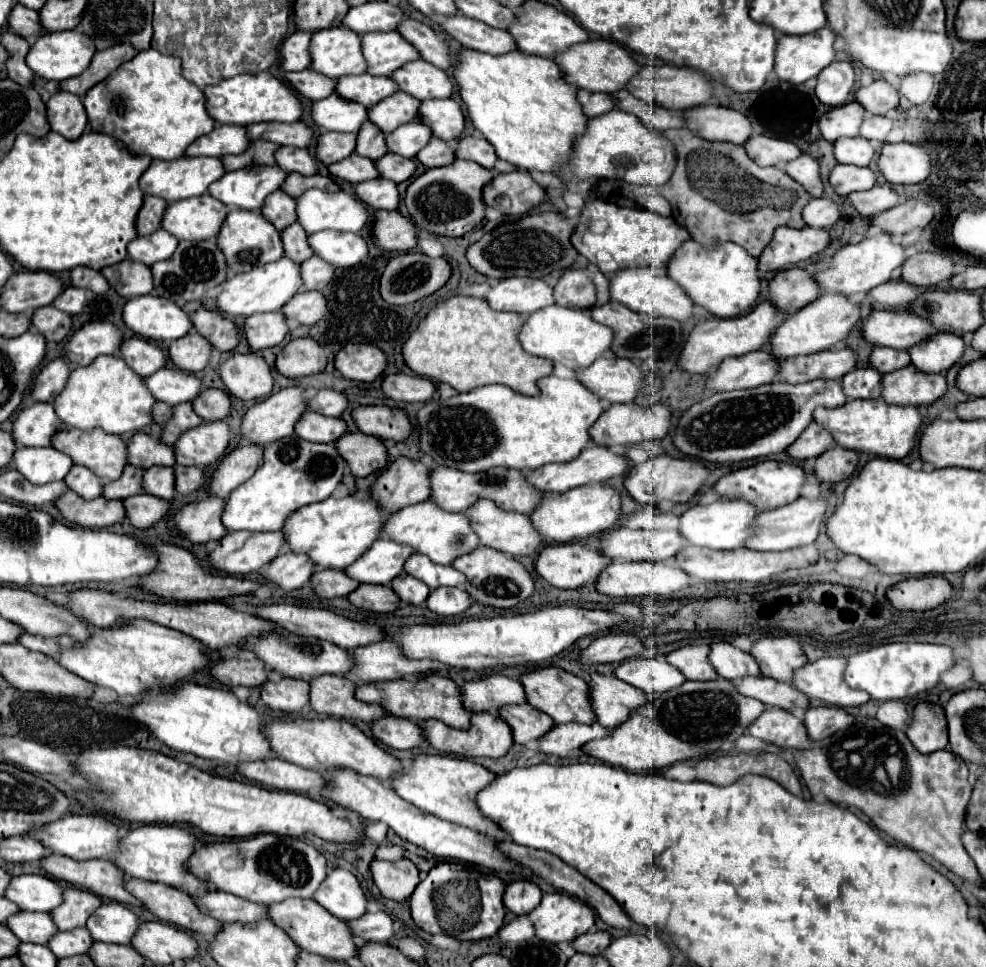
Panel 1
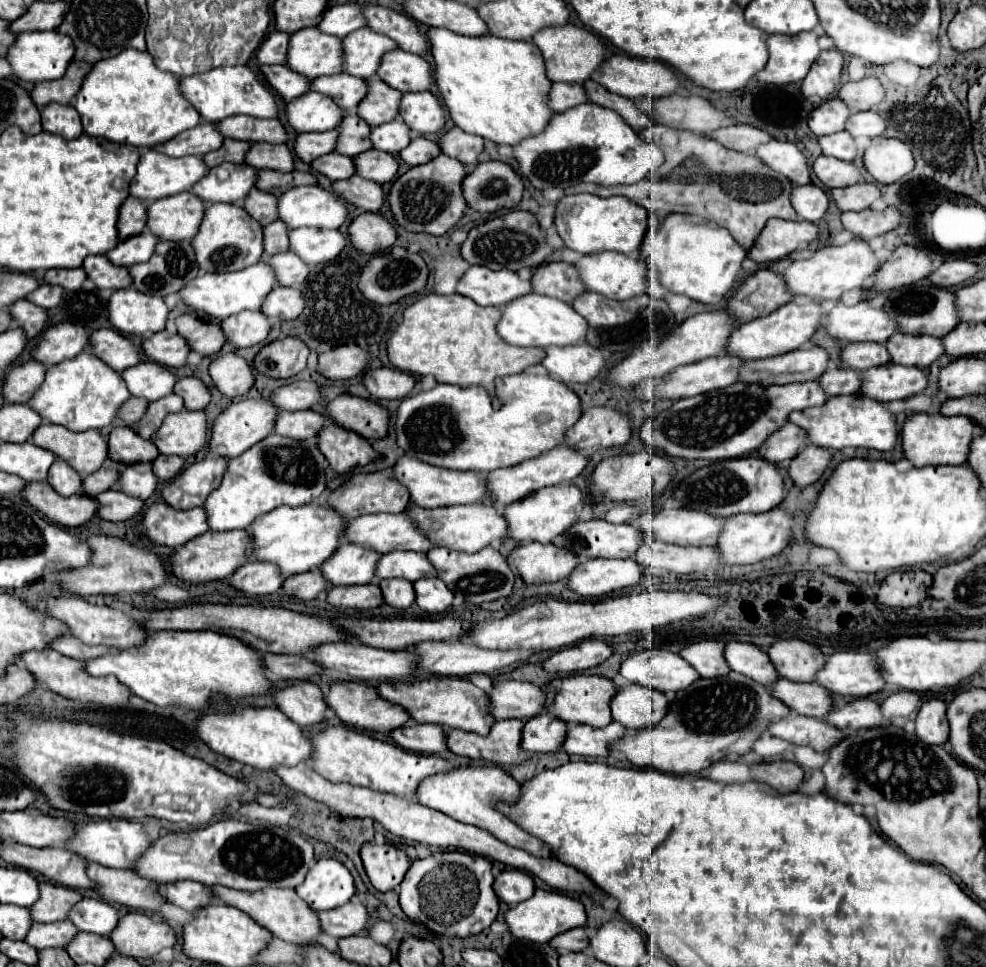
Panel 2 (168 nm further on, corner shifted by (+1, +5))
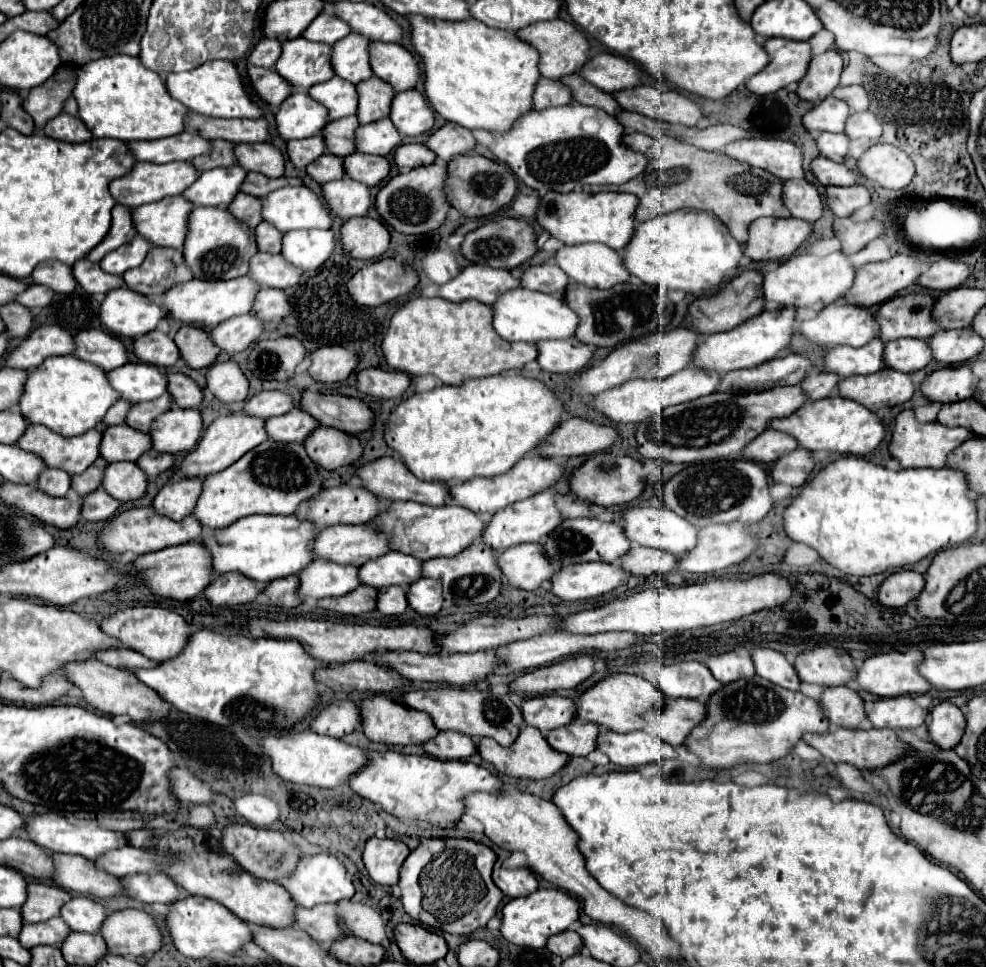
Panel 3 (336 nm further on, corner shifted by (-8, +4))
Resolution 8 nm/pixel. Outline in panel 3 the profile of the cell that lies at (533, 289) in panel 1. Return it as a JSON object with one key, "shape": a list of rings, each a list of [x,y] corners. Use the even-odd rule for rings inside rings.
{"shape":[[[471,264],[463,268],[453,280],[441,284],[437,294],[449,302],[479,300],[483,304],[493,304],[499,294],[517,286],[519,280],[513,278],[509,270],[495,270],[481,264]]]}

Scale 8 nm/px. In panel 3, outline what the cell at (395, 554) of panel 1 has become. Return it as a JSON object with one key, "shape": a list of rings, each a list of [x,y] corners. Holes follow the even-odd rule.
{"shape":[[[315,558],[303,572],[299,572],[297,594],[301,600],[307,598],[337,598],[359,586],[357,566],[341,566],[329,560]]]}

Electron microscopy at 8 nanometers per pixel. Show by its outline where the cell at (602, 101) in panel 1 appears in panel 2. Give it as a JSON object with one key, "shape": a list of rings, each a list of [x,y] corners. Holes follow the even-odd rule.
{"shape":[[[554,83],[550,91],[550,107],[562,113],[586,103],[586,89],[576,83]]]}

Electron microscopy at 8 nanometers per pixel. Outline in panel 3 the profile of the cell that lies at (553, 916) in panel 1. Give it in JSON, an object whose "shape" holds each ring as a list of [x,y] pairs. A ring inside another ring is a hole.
{"shape":[[[539,888],[529,896],[511,898],[501,908],[501,914],[503,916],[499,930],[507,942],[525,948],[543,948],[549,936],[565,932],[579,918],[579,902],[557,888]]]}

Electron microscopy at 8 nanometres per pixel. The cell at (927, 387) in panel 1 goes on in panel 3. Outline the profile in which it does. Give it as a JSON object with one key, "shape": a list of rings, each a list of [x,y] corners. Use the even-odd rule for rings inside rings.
{"shape":[[[881,368],[869,376],[849,376],[839,380],[839,396],[855,400],[871,412],[887,406],[897,406],[913,396],[911,378],[903,372]]]}

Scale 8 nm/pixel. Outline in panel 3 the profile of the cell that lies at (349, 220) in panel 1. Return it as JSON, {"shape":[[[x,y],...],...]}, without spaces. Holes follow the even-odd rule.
{"shape":[[[285,186],[261,198],[261,216],[279,232],[331,228],[331,210],[307,186]]]}

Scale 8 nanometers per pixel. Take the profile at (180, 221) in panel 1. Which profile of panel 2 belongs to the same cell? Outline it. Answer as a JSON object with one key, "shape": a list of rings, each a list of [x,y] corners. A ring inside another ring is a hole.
{"shape":[[[194,191],[154,201],[148,207],[148,229],[166,241],[190,241],[202,223],[206,203]]]}

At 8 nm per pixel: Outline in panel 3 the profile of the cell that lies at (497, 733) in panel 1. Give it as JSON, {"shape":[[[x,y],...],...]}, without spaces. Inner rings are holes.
{"shape":[[[523,726],[519,738],[513,742],[511,748],[503,748],[503,746],[499,746],[495,740],[491,740],[491,738],[481,738],[477,746],[479,746],[479,754],[481,754],[487,762],[491,762],[491,764],[499,770],[499,774],[513,776],[513,778],[543,780],[543,778],[549,778],[549,776],[557,774],[557,772],[569,762],[569,756],[563,756],[561,752],[555,752],[555,750],[547,744],[545,736],[543,736],[537,728],[533,728],[533,726]]]}

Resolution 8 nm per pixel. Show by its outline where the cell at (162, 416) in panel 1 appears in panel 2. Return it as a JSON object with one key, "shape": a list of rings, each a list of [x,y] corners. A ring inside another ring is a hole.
{"shape":[[[130,397],[126,403],[124,403],[124,407],[120,409],[120,419],[122,421],[126,421],[128,425],[136,425],[140,419],[142,419],[142,415],[146,413],[146,407],[148,407],[148,401],[146,399],[138,399],[138,397]]]}

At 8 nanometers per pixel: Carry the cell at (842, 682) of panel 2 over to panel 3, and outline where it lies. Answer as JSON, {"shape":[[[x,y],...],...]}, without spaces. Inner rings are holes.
{"shape":[[[909,650],[909,652],[889,652],[889,654],[877,654],[865,660],[857,668],[857,678],[855,682],[881,698],[893,698],[893,696],[903,696],[903,694],[927,694],[931,690],[931,684],[919,676],[919,660],[923,660],[923,652],[919,650]]]}

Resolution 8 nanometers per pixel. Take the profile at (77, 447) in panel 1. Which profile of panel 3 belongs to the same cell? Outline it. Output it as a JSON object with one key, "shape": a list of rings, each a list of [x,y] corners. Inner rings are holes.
{"shape":[[[29,424],[27,430],[23,432],[23,436],[17,442],[17,446],[23,448],[25,452],[41,456],[47,468],[49,466],[51,468],[59,468],[59,470],[65,470],[67,474],[81,474],[81,472],[85,472],[95,462],[95,458],[99,456],[99,444],[101,444],[101,434],[95,428],[91,428],[85,434],[65,438],[65,436],[59,436],[59,434],[51,432],[49,428],[43,428],[39,424]]]}

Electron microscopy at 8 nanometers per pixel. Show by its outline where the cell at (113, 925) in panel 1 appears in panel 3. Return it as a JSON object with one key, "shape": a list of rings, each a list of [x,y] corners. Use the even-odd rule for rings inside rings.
{"shape":[[[73,896],[67,904],[63,904],[61,918],[71,930],[93,934],[93,932],[99,932],[107,914],[101,904],[83,896]]]}

